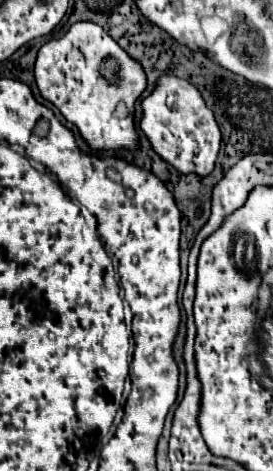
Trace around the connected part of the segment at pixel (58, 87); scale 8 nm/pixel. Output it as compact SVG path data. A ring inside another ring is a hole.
M79 21L79 23L71 25L71 29L61 39L53 39L53 41L45 43L39 49L39 55L35 61L35 79L37 79L41 95L47 101L51 101L65 115L65 119L71 121L79 129L79 133L89 143L89 147L107 149L107 151L137 147L137 133L133 129L133 107L135 107L137 97L143 93L147 79L145 79L145 73L139 67L139 63L135 63L131 57L127 57L127 53L97 23ZM105 59L113 59L117 63L117 75L111 81L103 73Z

